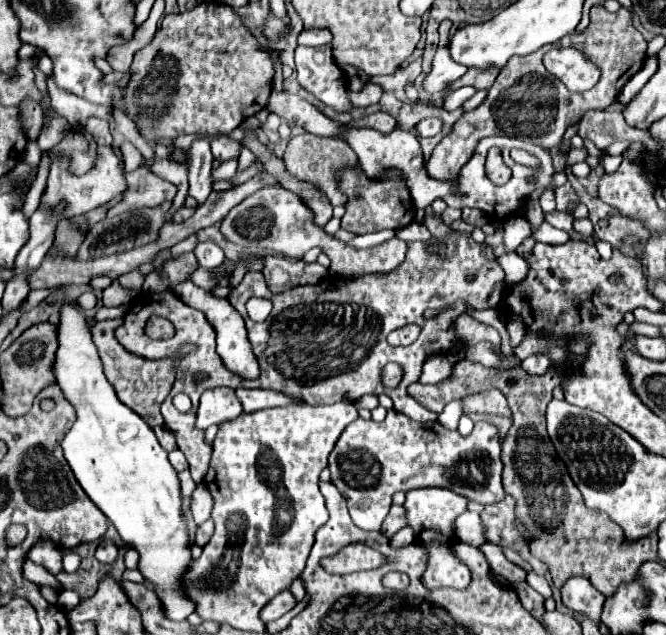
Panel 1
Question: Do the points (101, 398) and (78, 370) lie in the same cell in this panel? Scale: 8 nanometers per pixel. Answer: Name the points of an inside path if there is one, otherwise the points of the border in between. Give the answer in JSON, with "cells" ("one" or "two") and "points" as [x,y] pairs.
{"cells":"one","points":[[99,398],[88,382]]}

